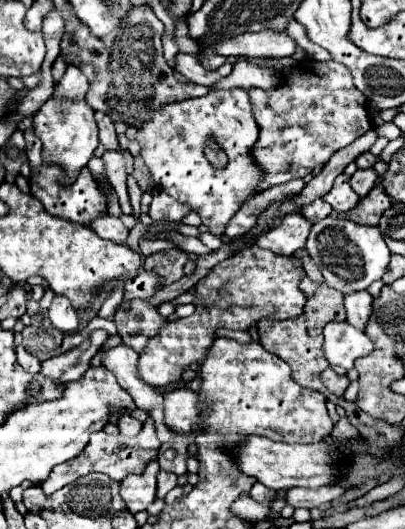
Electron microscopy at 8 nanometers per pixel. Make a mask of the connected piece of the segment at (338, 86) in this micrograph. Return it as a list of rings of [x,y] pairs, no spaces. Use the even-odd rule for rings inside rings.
[[[307,59],[297,63],[283,75],[277,87],[267,91],[251,87],[249,97],[255,121],[261,127],[259,141],[253,147],[253,159],[265,171],[265,179],[257,191],[291,179],[303,179],[317,165],[327,163],[335,151],[371,129],[365,95],[353,85],[349,69],[335,61],[321,63]]]

